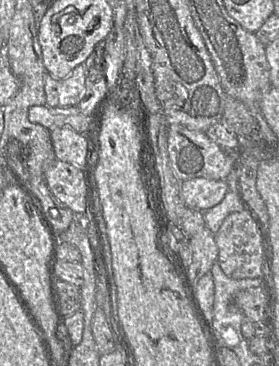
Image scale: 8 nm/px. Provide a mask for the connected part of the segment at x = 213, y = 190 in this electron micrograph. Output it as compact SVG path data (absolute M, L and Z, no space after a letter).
M193 178L181 182L181 198L189 209L206 211L218 205L225 197L229 187L226 180Z

